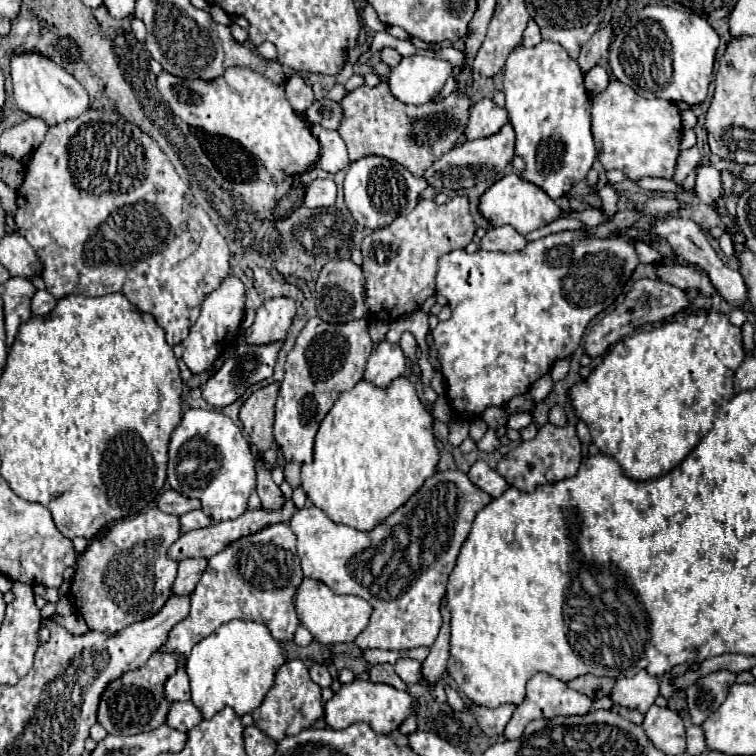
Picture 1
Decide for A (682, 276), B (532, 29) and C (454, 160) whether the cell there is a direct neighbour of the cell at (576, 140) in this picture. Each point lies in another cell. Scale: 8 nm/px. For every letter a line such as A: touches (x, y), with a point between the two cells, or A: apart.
A: apart
B: touches (531, 46)
C: touches (514, 137)

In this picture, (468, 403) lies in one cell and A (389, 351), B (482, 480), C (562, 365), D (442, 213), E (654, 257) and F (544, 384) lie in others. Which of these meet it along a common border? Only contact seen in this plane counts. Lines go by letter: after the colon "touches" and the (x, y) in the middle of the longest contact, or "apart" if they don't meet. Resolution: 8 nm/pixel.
A: apart
B: apart
C: touches (557, 359)
D: touches (437, 265)
E: touches (636, 252)
F: touches (537, 379)

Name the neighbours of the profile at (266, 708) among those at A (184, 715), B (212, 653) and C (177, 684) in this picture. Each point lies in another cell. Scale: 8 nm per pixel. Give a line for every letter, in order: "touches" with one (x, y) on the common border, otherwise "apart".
A: apart
B: touches (270, 688)
C: apart

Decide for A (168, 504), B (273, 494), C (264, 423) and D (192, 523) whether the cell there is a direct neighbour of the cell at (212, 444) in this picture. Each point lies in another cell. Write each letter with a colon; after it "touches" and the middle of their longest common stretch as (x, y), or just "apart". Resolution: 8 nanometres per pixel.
A: touches (188, 496)
B: touches (255, 473)
C: touches (247, 438)
D: touches (207, 514)

